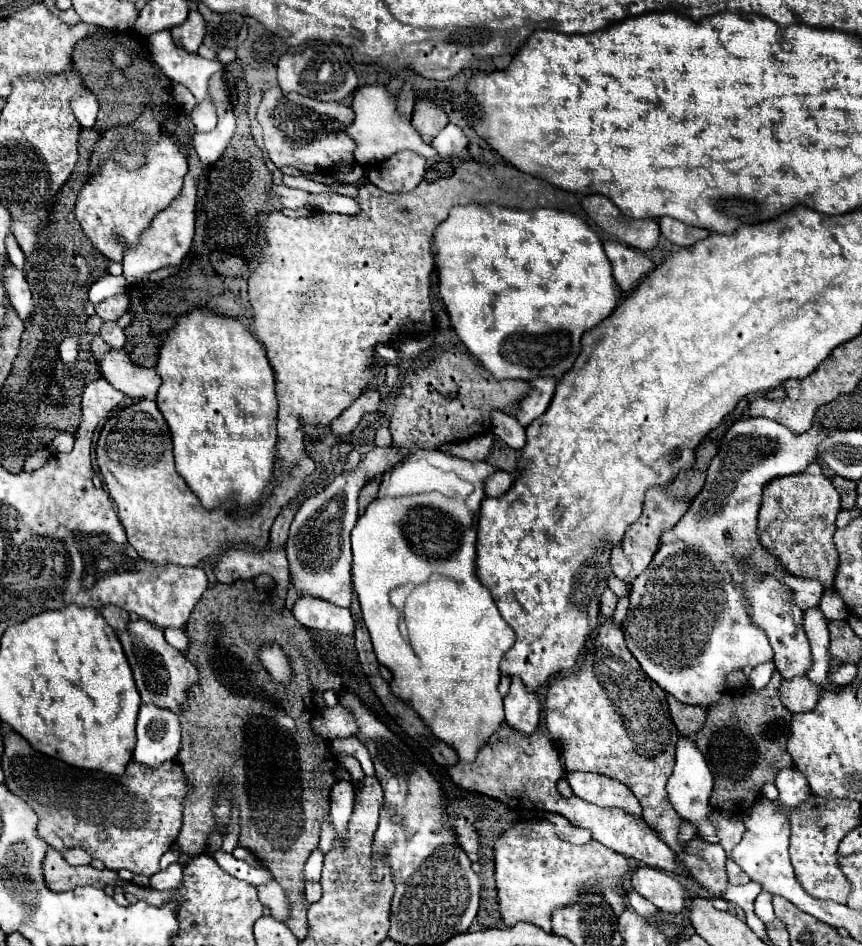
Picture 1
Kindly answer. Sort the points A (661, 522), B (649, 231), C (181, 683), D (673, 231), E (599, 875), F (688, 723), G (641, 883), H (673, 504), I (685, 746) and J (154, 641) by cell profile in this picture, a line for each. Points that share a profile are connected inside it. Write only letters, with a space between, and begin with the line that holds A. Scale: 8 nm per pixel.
A H
B
C J
D
E
F
G
I

